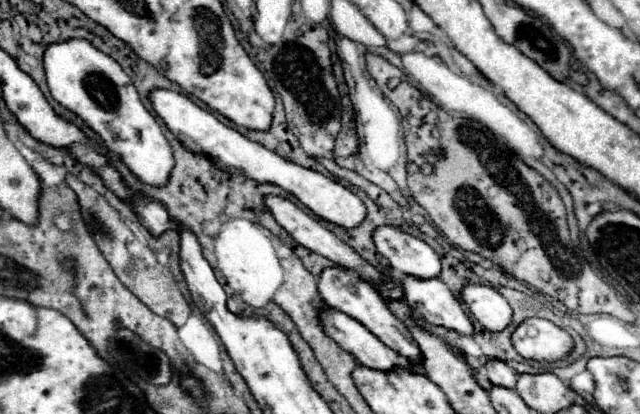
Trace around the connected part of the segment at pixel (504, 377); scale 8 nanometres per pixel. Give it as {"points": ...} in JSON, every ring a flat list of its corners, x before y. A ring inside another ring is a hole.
{"points":[[490,360,486,366,486,376,488,380,494,384,494,386,502,386,502,388,510,388,514,390,516,388,516,380,518,380,518,374,502,360]]}

